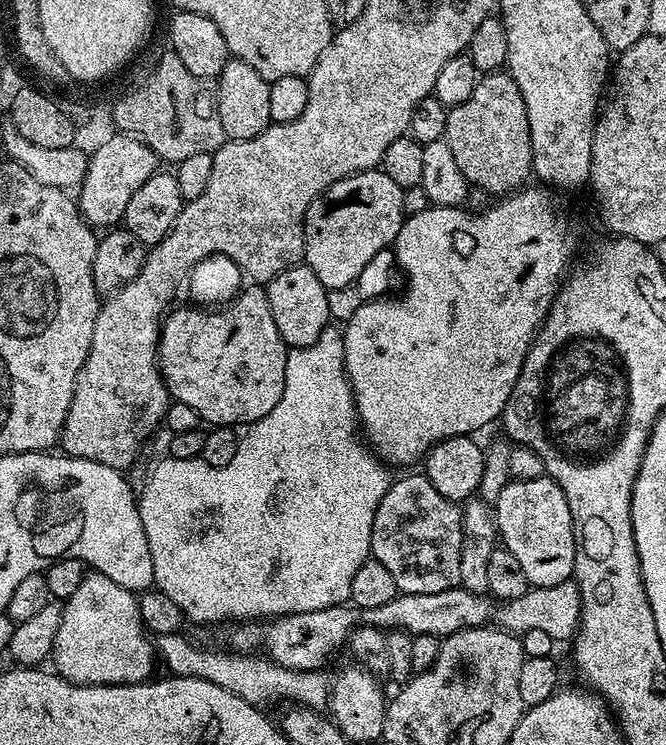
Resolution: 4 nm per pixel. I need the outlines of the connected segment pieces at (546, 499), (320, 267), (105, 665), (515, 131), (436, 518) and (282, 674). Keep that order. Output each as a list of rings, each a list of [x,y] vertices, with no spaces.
[[[546,474],[529,480],[512,480],[498,495],[494,515],[503,547],[514,554],[531,587],[558,586],[573,579],[576,561],[574,522],[570,518],[566,494],[562,494],[558,482]]]
[[[382,170],[355,172],[352,176],[334,182],[318,198],[314,198],[314,202],[310,202],[304,215],[303,263],[307,264],[310,270],[314,270],[318,282],[322,282],[324,288],[355,285],[370,258],[379,251],[391,249],[395,245],[398,230],[402,230],[406,219],[403,210],[404,191],[405,189],[398,186],[398,182],[391,180],[390,174]]]
[[[92,570],[84,575],[82,583],[78,586],[78,590],[74,590],[74,594],[70,594],[70,598],[63,601],[62,622],[58,622],[58,634],[54,634],[54,646],[52,647],[50,664],[56,675],[62,677],[64,680],[69,680],[71,684],[140,684],[143,680],[153,679],[154,676],[154,672],[152,672],[154,644],[152,648],[152,643],[154,643],[153,637],[150,635],[148,629],[144,627],[144,619],[140,613],[140,602],[137,593],[118,586],[118,582],[112,582],[110,578],[106,578],[106,574]]]
[[[507,71],[489,72],[481,75],[474,86],[474,94],[458,106],[448,109],[444,139],[458,161],[458,170],[473,188],[480,188],[493,197],[503,198],[527,185],[532,171],[532,143],[530,142],[530,118],[526,118],[526,102],[522,102],[522,90]]]
[[[422,474],[393,479],[386,490],[378,510],[374,510],[372,523],[371,559],[382,562],[396,583],[397,593],[438,594],[438,590],[450,590],[460,582],[458,562],[462,558],[462,508],[457,501],[442,498],[434,486]]]
[[[177,639],[175,642],[164,642],[159,645],[158,652],[164,655],[168,663],[167,671],[174,676],[193,676],[206,682],[214,682],[214,686],[222,686],[222,690],[230,690],[238,694],[246,702],[259,705],[260,700],[284,700],[283,702],[299,702],[309,708],[323,709],[330,695],[330,680],[320,670],[299,672],[295,668],[283,668],[261,655],[242,656],[227,650],[211,650],[195,648],[188,640]]]

